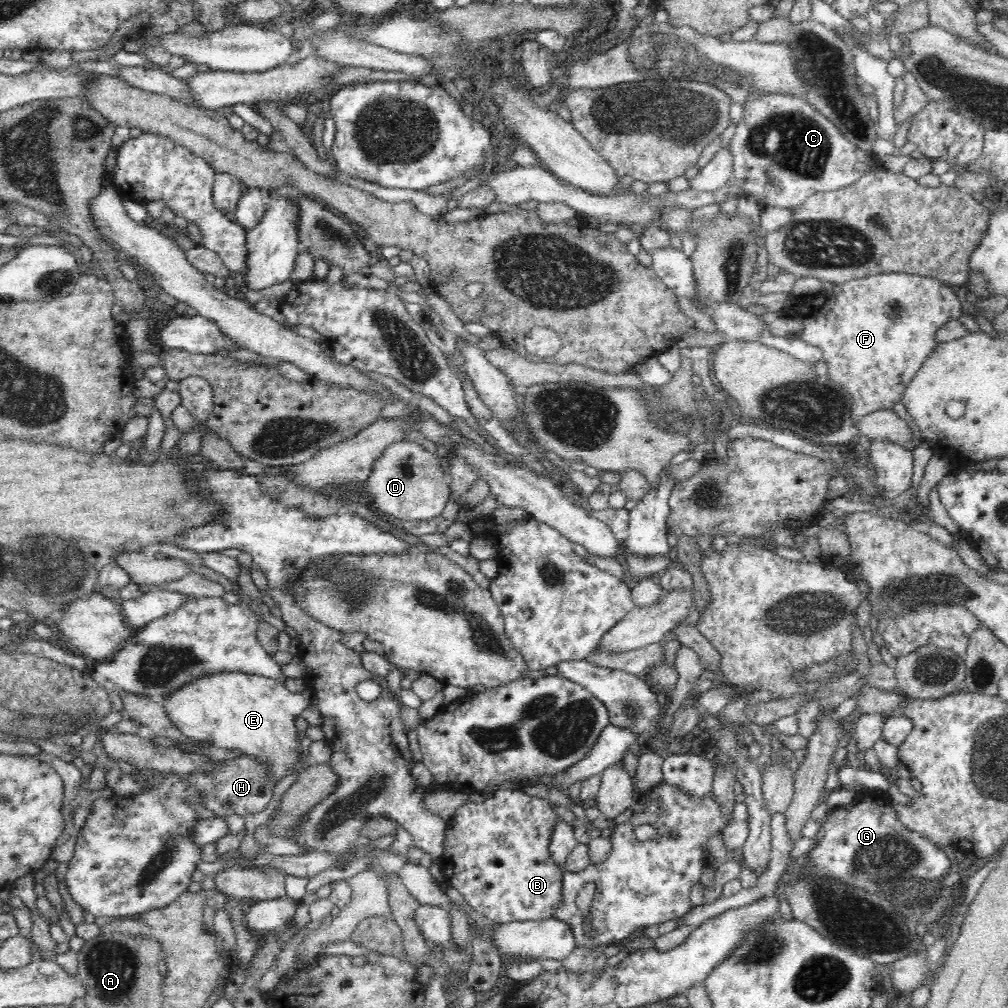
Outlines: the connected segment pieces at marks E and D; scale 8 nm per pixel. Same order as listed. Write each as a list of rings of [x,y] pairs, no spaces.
[[[205,673],[188,684],[163,696],[169,719],[190,739],[212,742],[227,750],[240,750],[241,756],[254,755],[270,762],[270,772],[278,781],[302,772],[297,766],[299,735],[295,721],[310,704],[313,689],[304,687],[299,693],[290,692],[278,680],[255,673]]]
[[[400,442],[392,444],[383,456],[373,465],[373,472],[368,478],[368,483],[364,484],[365,497],[363,500],[374,505],[374,509],[384,512],[386,515],[394,516],[394,518],[402,518],[402,520],[432,520],[436,516],[442,514],[446,502],[448,502],[449,480],[446,480],[444,474],[443,463],[439,458],[427,451],[422,445],[415,442]]]

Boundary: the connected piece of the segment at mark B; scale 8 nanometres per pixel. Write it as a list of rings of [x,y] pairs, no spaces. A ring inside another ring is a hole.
[[[500,788],[488,794],[482,803],[466,802],[447,823],[444,854],[439,856],[445,886],[455,888],[468,905],[495,924],[554,918],[553,909],[561,900],[565,871],[553,864],[548,850],[553,824],[559,818],[555,809],[548,799],[509,788]]]

